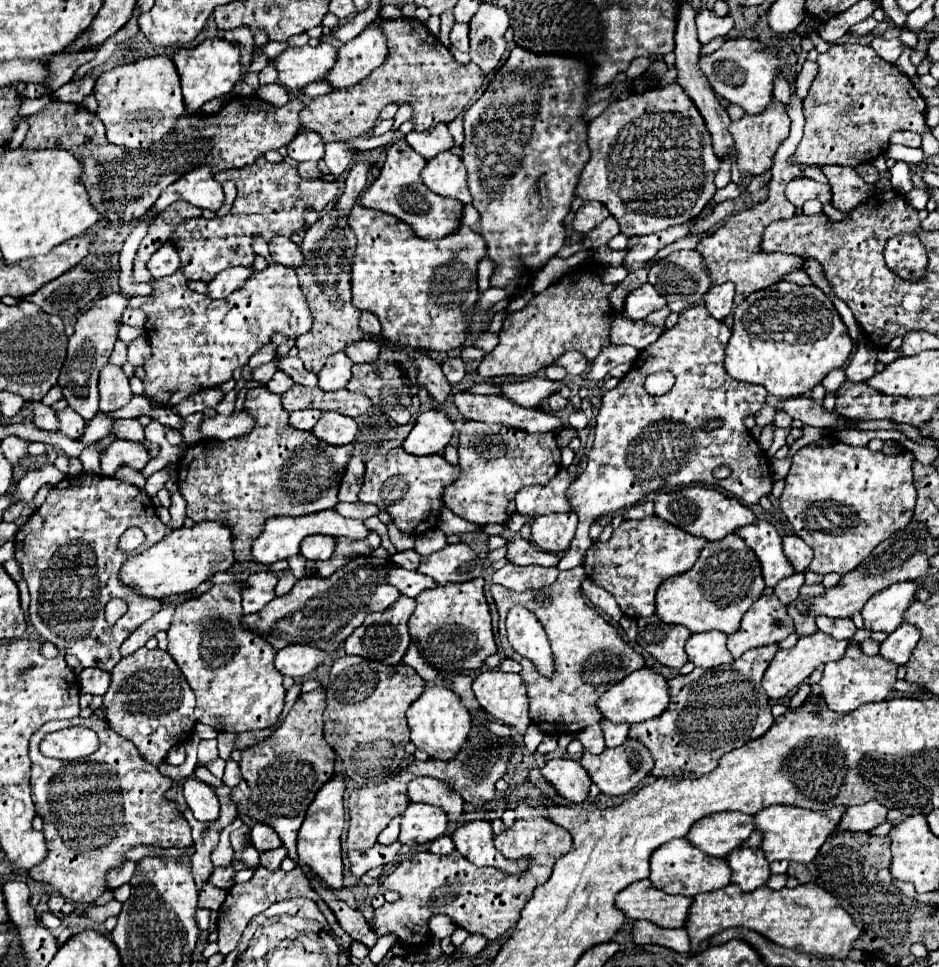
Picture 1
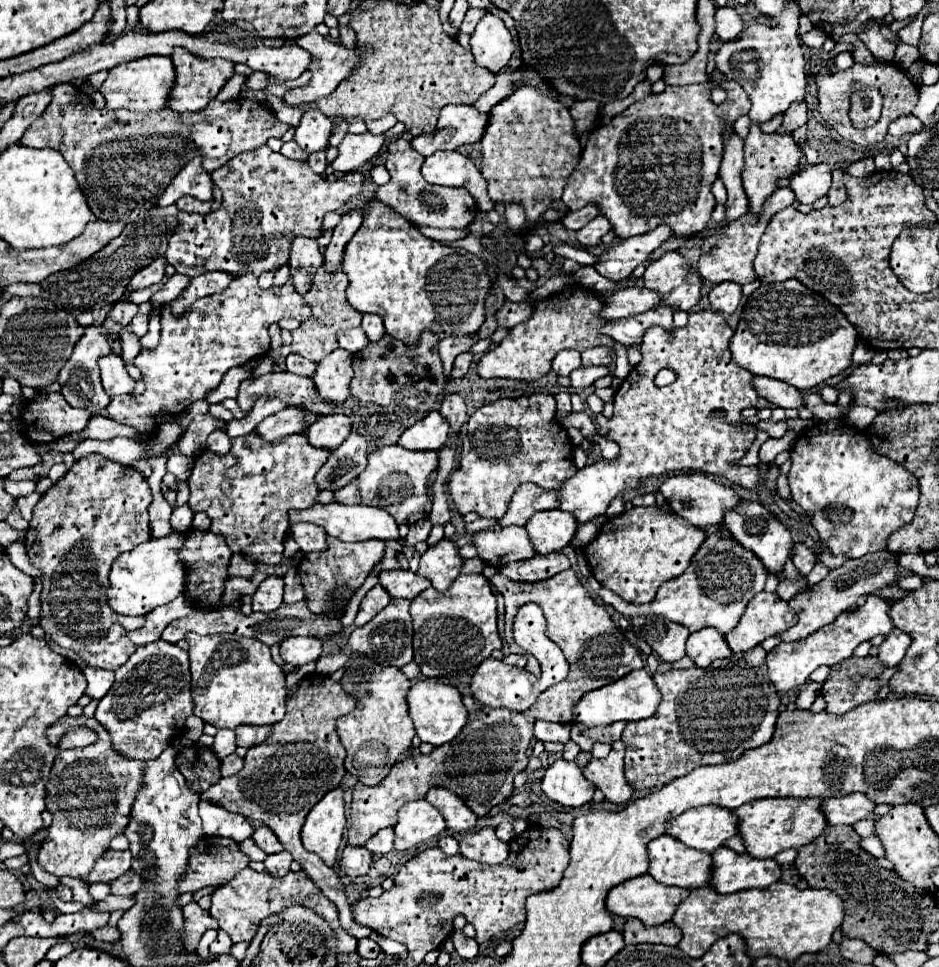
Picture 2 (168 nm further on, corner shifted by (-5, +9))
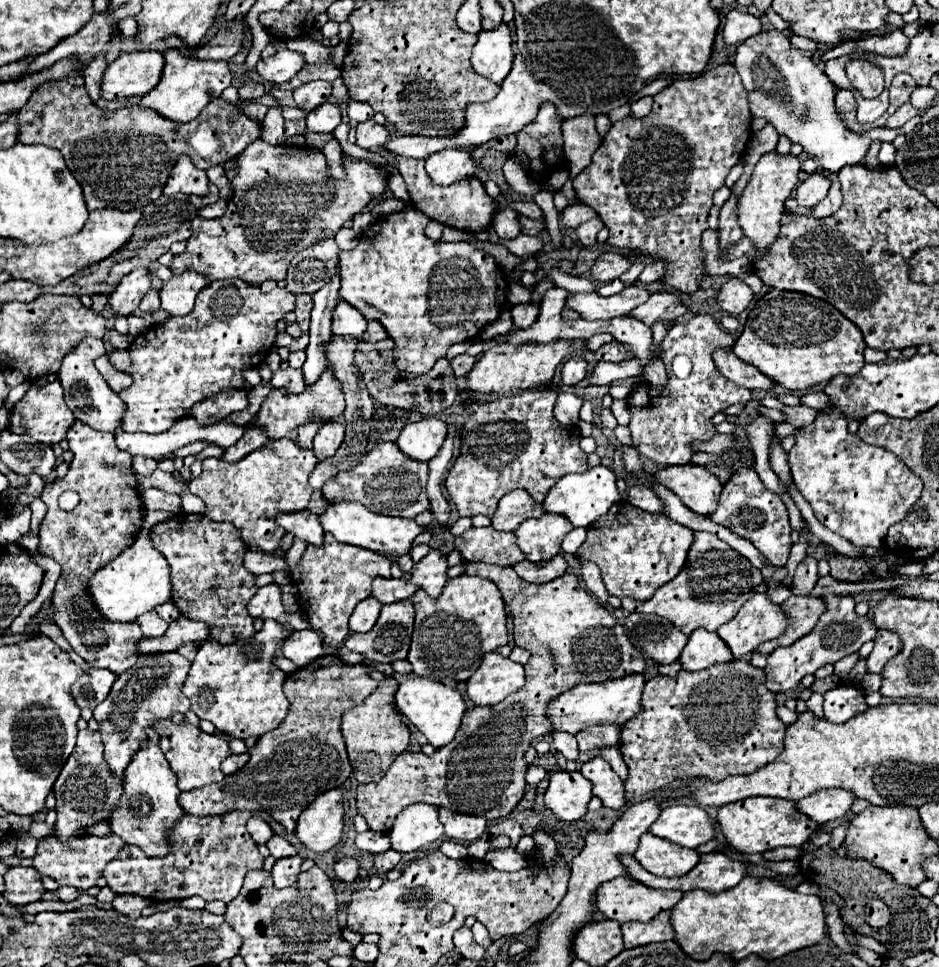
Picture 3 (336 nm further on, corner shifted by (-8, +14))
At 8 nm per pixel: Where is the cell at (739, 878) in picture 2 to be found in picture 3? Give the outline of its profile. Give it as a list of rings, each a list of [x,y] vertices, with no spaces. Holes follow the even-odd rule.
[[[711,852],[711,854],[701,854],[701,860],[699,864],[687,872],[685,876],[679,876],[679,878],[661,878],[661,876],[653,876],[651,872],[647,872],[633,856],[619,856],[619,862],[623,862],[623,866],[627,868],[627,876],[645,884],[645,886],[651,886],[651,888],[661,888],[661,890],[681,890],[681,892],[689,892],[689,890],[707,890],[707,892],[721,892],[721,890],[729,890],[731,886],[737,886],[741,882],[743,876],[747,876],[745,872],[745,866],[741,862],[735,862],[731,858],[727,858],[723,852]]]

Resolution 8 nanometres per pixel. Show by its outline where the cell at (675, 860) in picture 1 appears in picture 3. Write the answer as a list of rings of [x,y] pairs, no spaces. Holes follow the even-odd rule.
[[[647,832],[641,836],[633,858],[639,860],[647,872],[671,878],[687,874],[699,862],[699,852],[673,844],[669,840],[661,840]]]

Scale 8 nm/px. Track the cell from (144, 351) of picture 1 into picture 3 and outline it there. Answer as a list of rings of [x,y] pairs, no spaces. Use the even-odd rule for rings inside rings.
[[[151,288],[151,290],[147,292],[147,296],[143,296],[139,308],[141,308],[141,310],[157,310],[157,308],[159,308],[159,292],[157,292],[155,288]]]

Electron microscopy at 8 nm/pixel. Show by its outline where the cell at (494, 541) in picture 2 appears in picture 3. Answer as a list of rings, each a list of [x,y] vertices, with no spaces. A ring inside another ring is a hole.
[[[493,526],[487,528],[469,528],[455,538],[455,548],[461,552],[463,560],[487,562],[497,566],[513,566],[525,556],[517,548],[513,532],[499,532]]]

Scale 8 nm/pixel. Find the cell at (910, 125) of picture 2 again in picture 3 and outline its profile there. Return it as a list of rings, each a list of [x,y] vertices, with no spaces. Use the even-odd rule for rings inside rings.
[[[905,102],[905,104],[887,120],[885,128],[901,128],[909,118],[913,118],[913,116],[917,116],[917,114],[919,114],[919,110],[917,110],[915,106],[911,106],[911,102]]]

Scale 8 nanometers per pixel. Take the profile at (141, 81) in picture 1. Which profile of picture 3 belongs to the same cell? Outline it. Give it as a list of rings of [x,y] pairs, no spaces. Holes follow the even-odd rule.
[[[133,52],[121,54],[103,72],[101,98],[129,98],[151,92],[161,80],[163,54],[161,52]]]

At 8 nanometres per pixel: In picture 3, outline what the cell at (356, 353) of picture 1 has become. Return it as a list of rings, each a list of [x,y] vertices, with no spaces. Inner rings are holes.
[[[339,298],[335,306],[335,316],[333,316],[333,334],[361,338],[365,328],[367,328],[367,320],[359,314],[359,310],[351,308],[351,304]]]

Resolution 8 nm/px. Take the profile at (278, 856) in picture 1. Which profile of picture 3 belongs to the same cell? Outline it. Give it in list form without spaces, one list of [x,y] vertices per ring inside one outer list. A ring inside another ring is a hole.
[[[291,856],[291,858],[279,858],[273,866],[273,880],[275,880],[275,888],[287,888],[291,884],[295,884],[297,876],[299,876],[299,868],[303,864],[301,856]]]

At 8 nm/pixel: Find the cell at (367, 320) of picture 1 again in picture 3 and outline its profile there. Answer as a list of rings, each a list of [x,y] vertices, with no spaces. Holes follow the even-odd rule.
[[[375,320],[369,322],[367,330],[365,330],[363,336],[361,336],[361,340],[367,340],[367,342],[379,342],[379,340],[385,340],[385,338],[387,338],[385,328],[383,328],[379,322],[375,322]]]

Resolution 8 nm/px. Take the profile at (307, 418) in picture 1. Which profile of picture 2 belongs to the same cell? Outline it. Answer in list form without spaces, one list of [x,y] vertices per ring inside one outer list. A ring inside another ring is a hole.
[[[286,407],[282,411],[266,417],[256,427],[256,433],[260,437],[264,437],[266,441],[274,441],[274,439],[290,435],[290,433],[300,433],[300,429],[304,429],[304,409]]]

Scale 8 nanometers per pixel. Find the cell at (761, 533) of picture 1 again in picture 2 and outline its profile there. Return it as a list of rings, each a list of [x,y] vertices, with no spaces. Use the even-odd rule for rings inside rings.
[[[742,501],[734,511],[728,511],[724,517],[724,525],[730,529],[730,533],[736,537],[738,543],[748,547],[756,553],[756,557],[766,565],[770,573],[780,573],[784,563],[790,557],[790,551],[794,547],[794,539],[790,531],[780,523],[764,505],[756,501]]]

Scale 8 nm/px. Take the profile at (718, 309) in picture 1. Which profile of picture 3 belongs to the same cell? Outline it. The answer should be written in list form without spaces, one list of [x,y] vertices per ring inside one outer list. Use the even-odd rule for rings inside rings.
[[[731,278],[719,288],[717,294],[717,304],[721,306],[723,312],[731,316],[741,314],[751,300],[753,300],[753,290],[741,278]]]

